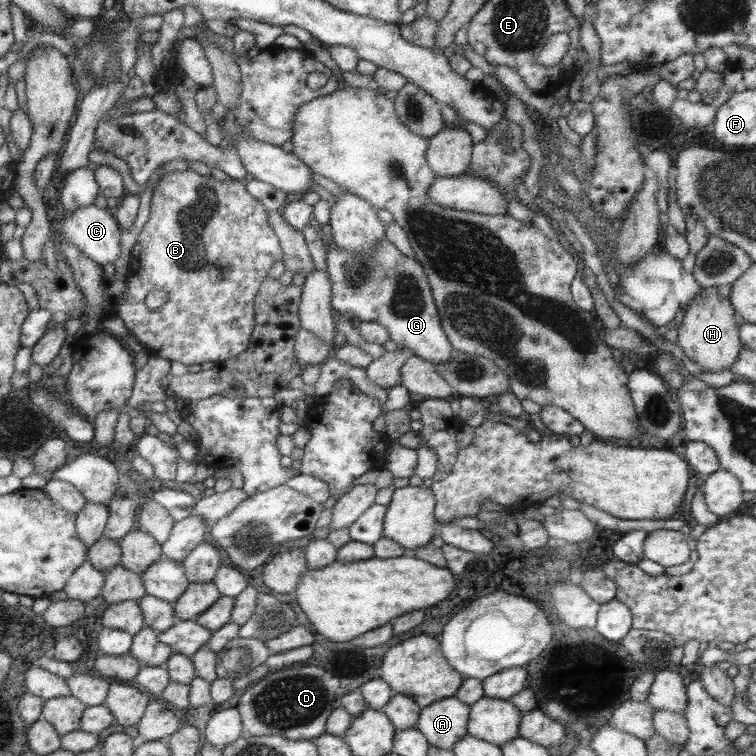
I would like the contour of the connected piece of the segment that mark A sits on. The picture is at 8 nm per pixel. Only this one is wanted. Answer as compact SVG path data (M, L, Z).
M455 696L437 700L420 710L415 728L430 746L450 750L466 736L469 707Z

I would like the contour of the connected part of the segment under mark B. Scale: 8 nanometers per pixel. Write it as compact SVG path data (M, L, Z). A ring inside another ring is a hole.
M192 169L185 171L173 171L165 173L156 182L152 189L150 199L150 213L147 221L143 224L139 235L135 239L135 245L131 249L129 270L126 272L126 296L117 304L116 315L124 323L127 332L133 333L137 341L143 343L149 349L149 355L155 354L170 361L177 361L189 366L190 364L201 364L204 362L224 361L237 356L247 348L249 336L255 327L254 299L261 282L268 276L268 272L274 262L282 260L282 250L277 235L267 223L267 209L257 199L253 198L244 187L242 180L229 179L219 181L209 175L195 173ZM154 289L166 293L167 302L160 307L159 311L153 313L145 307L145 296Z

